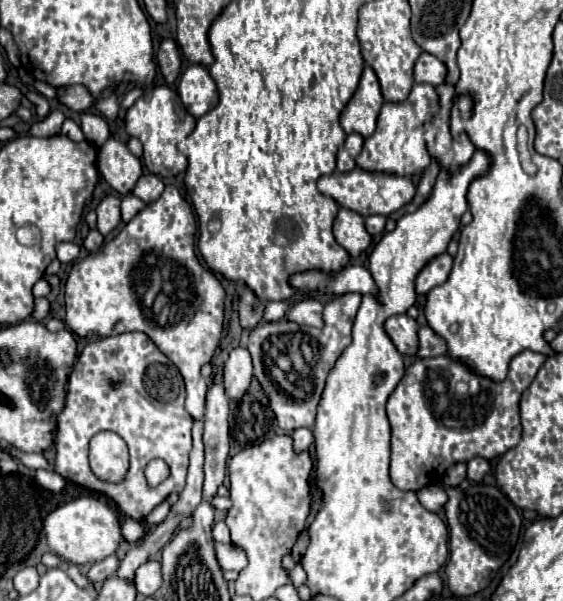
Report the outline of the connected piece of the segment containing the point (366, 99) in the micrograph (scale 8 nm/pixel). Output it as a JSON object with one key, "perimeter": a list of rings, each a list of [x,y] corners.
{"perimeter":[[[366,65],[360,77],[358,89],[354,91],[352,99],[340,113],[342,129],[346,133],[360,133],[362,137],[370,137],[376,129],[376,119],[382,103],[384,103],[384,97],[380,91],[378,77],[374,69]]]}

